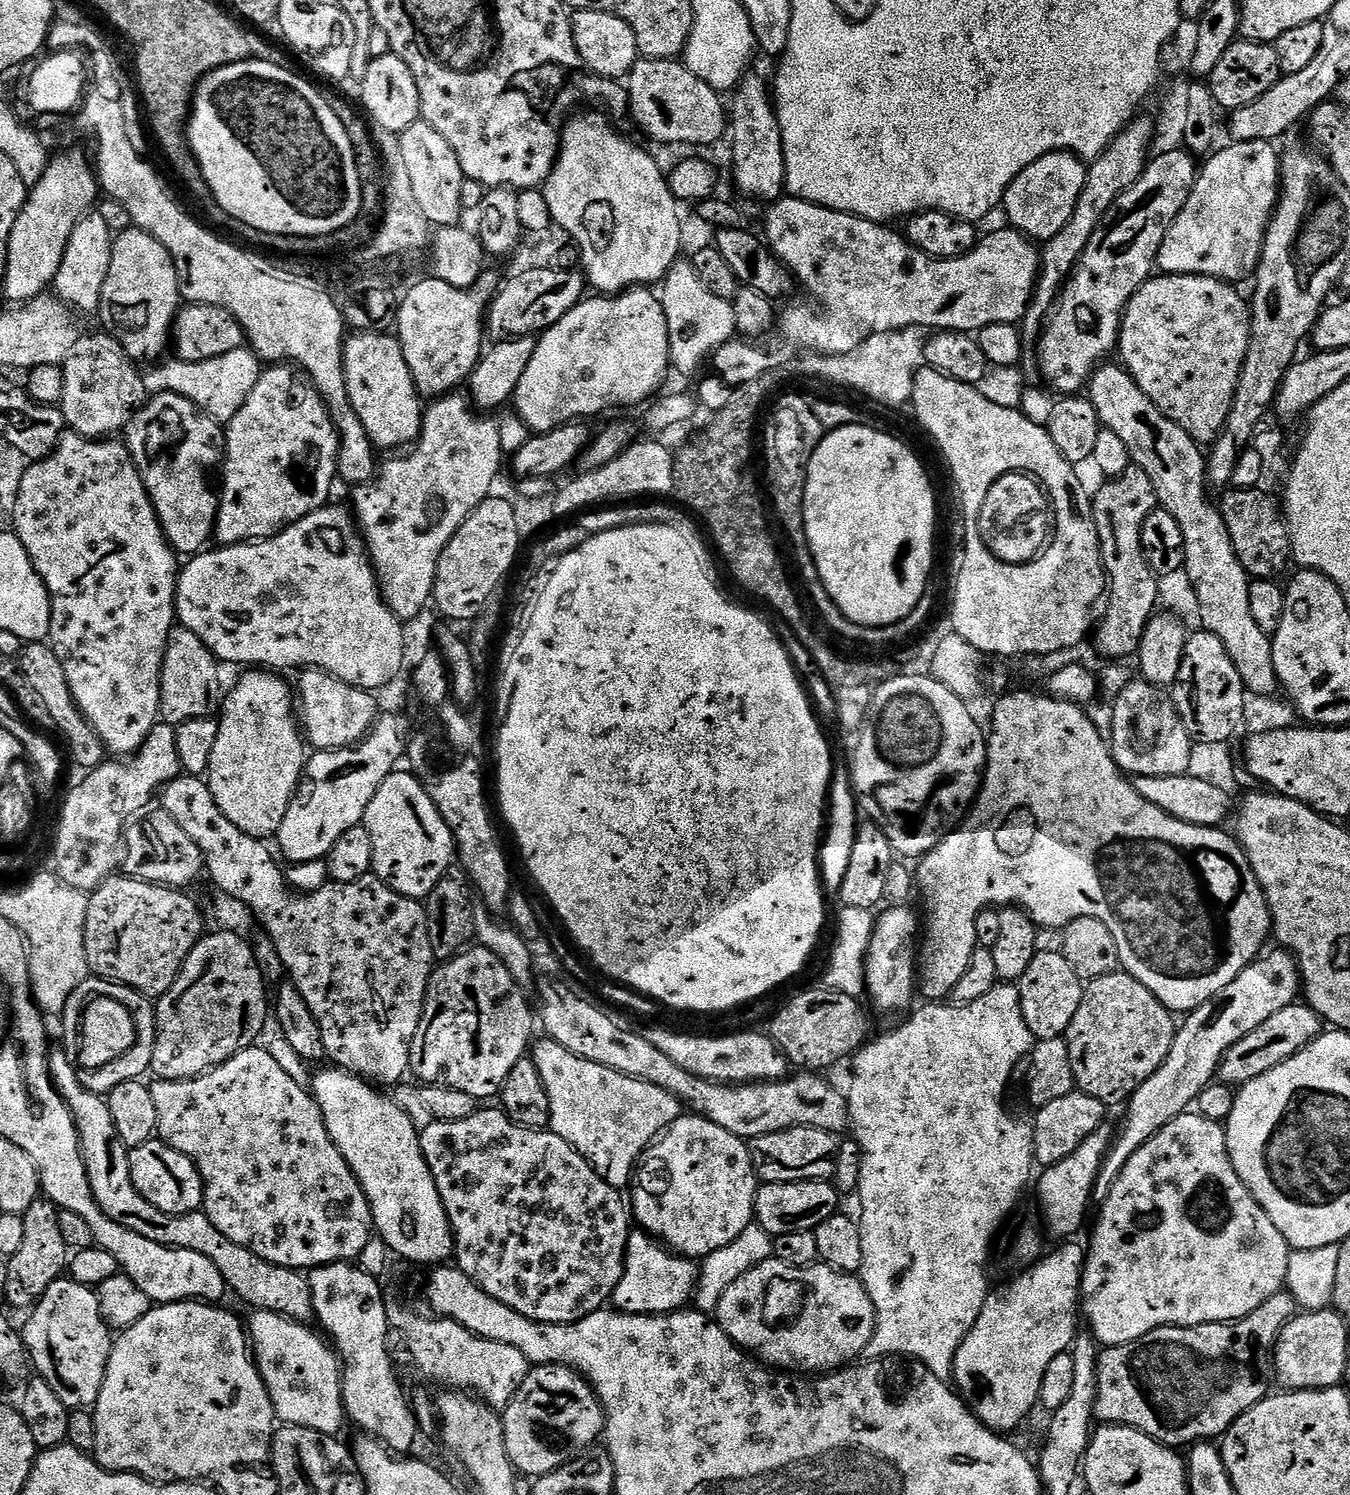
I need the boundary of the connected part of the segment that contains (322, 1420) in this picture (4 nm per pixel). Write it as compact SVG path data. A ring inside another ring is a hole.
M256 1310L251 1315L252 1317L246 1320L250 1351L256 1361L256 1369L260 1372L262 1382L270 1394L270 1402L276 1411L277 1421L284 1426L293 1424L306 1430L318 1430L318 1434L323 1436L339 1437L344 1424L346 1425L346 1413L344 1399L336 1393L336 1387L342 1383L342 1361L334 1351L333 1345L319 1331L311 1332L307 1323L291 1320L277 1312Z

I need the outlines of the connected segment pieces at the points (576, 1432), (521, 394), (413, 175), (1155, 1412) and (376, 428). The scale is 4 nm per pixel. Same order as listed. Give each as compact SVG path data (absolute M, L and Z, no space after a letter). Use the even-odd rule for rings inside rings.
M538 1364L529 1371L516 1396L503 1409L506 1454L517 1473L539 1478L583 1453L606 1432L604 1407L592 1385L564 1364Z
M641 286L639 288L629 288L619 294L600 294L591 300L585 298L579 304L575 304L563 318L554 326L550 326L536 340L536 349L526 366L526 374L522 374L522 382L518 382L518 390L514 397L514 412L520 417L521 422L525 424L533 433L543 434L552 432L562 424L577 418L588 418L584 416L596 416L599 412L604 412L607 408L628 408L631 404L640 404L643 400L651 401L656 391L660 388L660 383L664 380L664 375L670 372L670 357L668 354L668 327L666 326L666 314L664 306L659 295L656 296L651 287Z
M419 119L398 136L401 148L401 162L405 173L409 175L410 190L414 194L414 202L422 214L428 219L429 225L436 228L451 228L459 225L460 191L465 180L462 166L458 166L458 158L454 150L450 150L450 142L434 130L424 119Z
M1281 1290L1276 1292L1272 1297L1269 1298L1265 1304L1262 1306L1258 1306L1258 1310L1254 1310L1250 1313L1249 1316L1244 1316L1241 1320L1235 1322L1229 1322L1227 1324L1199 1324L1197 1328L1159 1328L1158 1330L1154 1330L1150 1334L1146 1334L1142 1339L1135 1340L1134 1342L1130 1342L1129 1344L1123 1344L1122 1346L1114 1346L1113 1348L1104 1348L1103 1351L1097 1355L1096 1358L1096 1415L1095 1419L1099 1421L1101 1425L1106 1424L1121 1424L1122 1426L1126 1426L1127 1428L1133 1428L1134 1430L1138 1430L1142 1434L1146 1434L1150 1438L1154 1438L1159 1444L1166 1444L1170 1448L1175 1448L1177 1450L1183 1449L1183 1444L1185 1446L1191 1446L1194 1444L1198 1444L1201 1442L1212 1442L1217 1438L1223 1437L1224 1433L1231 1428L1232 1423L1240 1417L1242 1413L1246 1410L1250 1410L1259 1400L1265 1399L1269 1395L1270 1389L1268 1389L1268 1380L1270 1384L1270 1377L1274 1372L1274 1353L1276 1350L1276 1340L1280 1337L1280 1332L1289 1322L1292 1321L1293 1316L1297 1315L1298 1309L1296 1307L1296 1299L1292 1297L1286 1290Z
M387 331L349 335L344 342L344 373L350 406L354 414L358 414L358 422L366 426L373 448L400 450L416 443L424 421L424 408L420 404L422 395L415 386L395 335Z

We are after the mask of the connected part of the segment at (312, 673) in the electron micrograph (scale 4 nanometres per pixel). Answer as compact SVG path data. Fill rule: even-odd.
M309 668L299 675L298 724L313 749L351 748L372 731L372 726L378 719L377 697L373 693L350 686L318 668Z

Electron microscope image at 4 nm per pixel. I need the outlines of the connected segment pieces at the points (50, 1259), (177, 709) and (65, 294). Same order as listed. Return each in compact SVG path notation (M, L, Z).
M37 1198L23 1214L26 1231L22 1234L22 1246L18 1254L8 1257L8 1269L6 1270L6 1294L7 1303L16 1308L31 1309L36 1301L42 1299L44 1291L55 1280L65 1275L70 1264L70 1249L66 1241L62 1239L62 1232L58 1230L57 1208L47 1198Z
M183 626L173 627L160 671L160 720L175 726L194 718L212 716L222 704L220 668L221 661L208 649L206 642L198 638L198 634Z
M98 210L88 213L80 220L70 236L70 242L63 254L62 266L53 284L55 295L75 311L99 311L102 286L105 285L106 275L110 270L112 257L112 242L114 234L103 221Z

